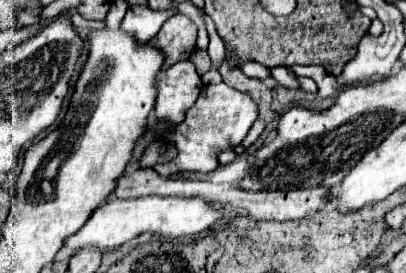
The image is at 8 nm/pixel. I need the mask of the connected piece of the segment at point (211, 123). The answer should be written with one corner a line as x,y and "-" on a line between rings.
224,82
216,86
206,86
200,94
200,98
194,102
194,106
186,112
186,118
180,124
170,124
160,122
156,124
154,138
160,142
164,140
168,148
176,148
178,154
176,158
164,162
164,164
154,164
152,168
168,178
184,170
194,170
194,172
212,172
220,162
218,154
224,150
234,150
248,134
252,124
258,118
258,104
252,100
250,94
244,94
240,90
234,90
226,86

